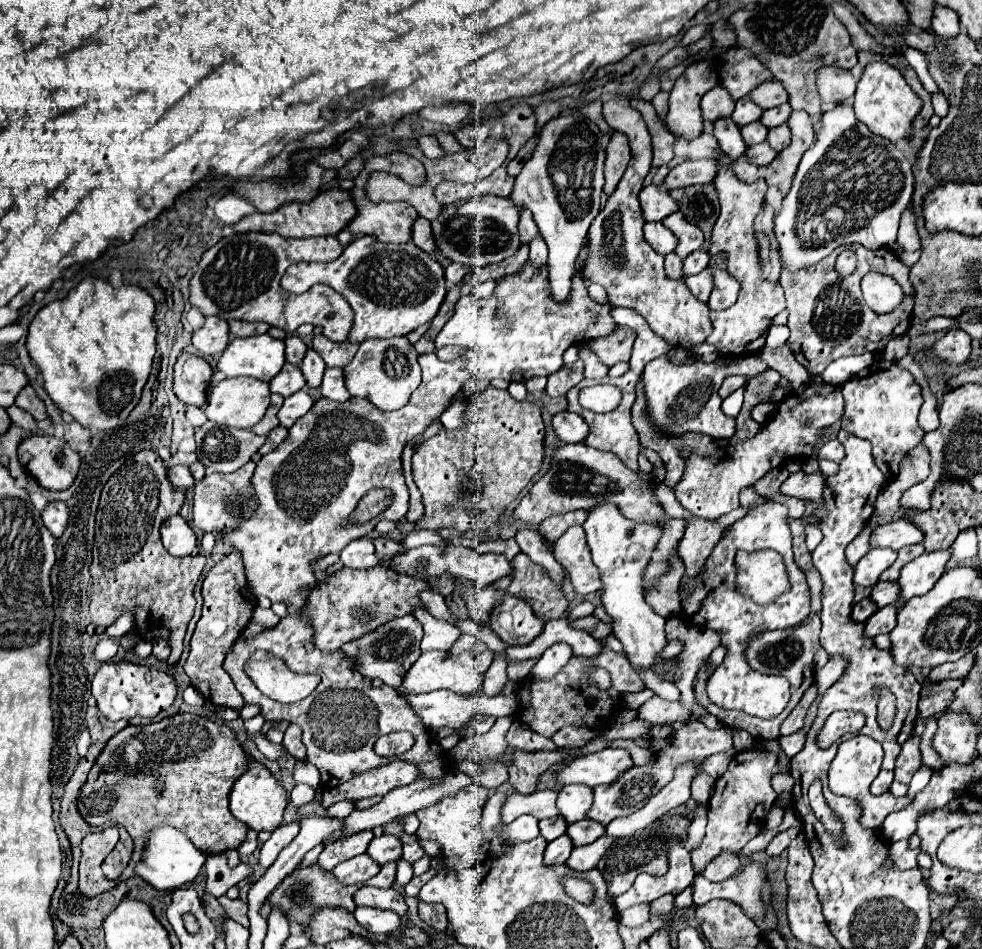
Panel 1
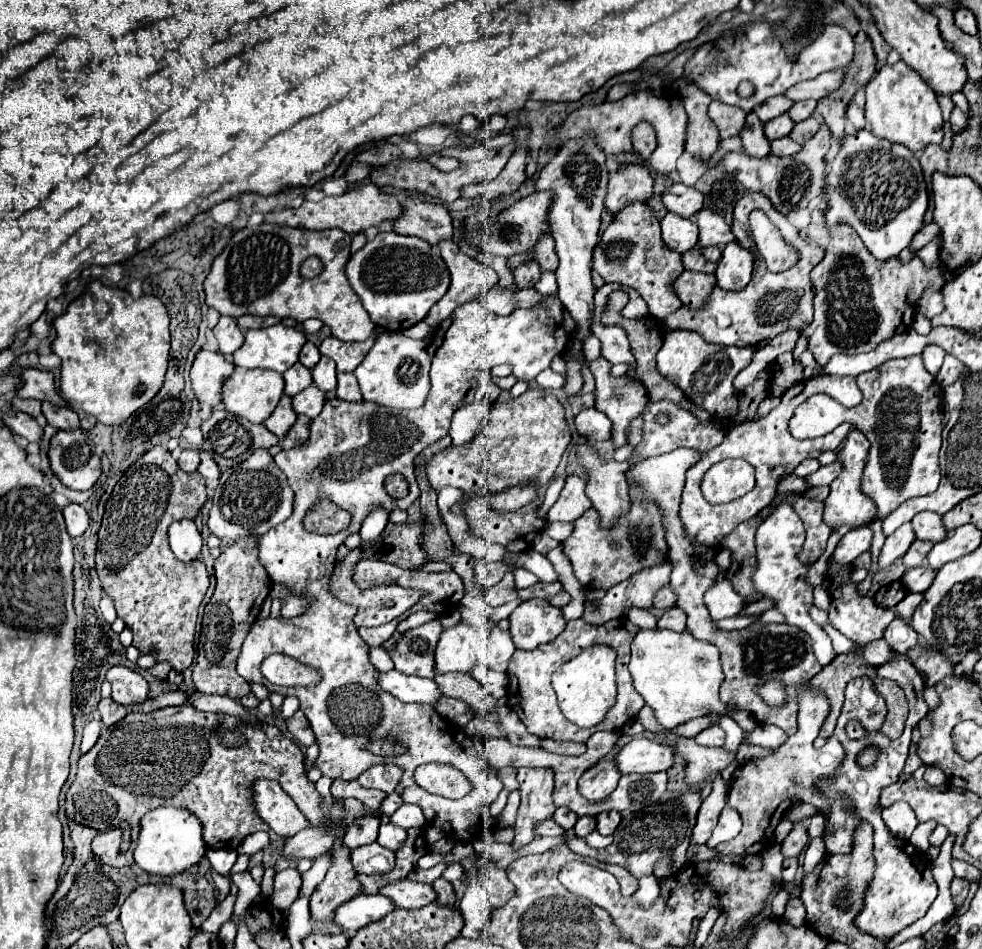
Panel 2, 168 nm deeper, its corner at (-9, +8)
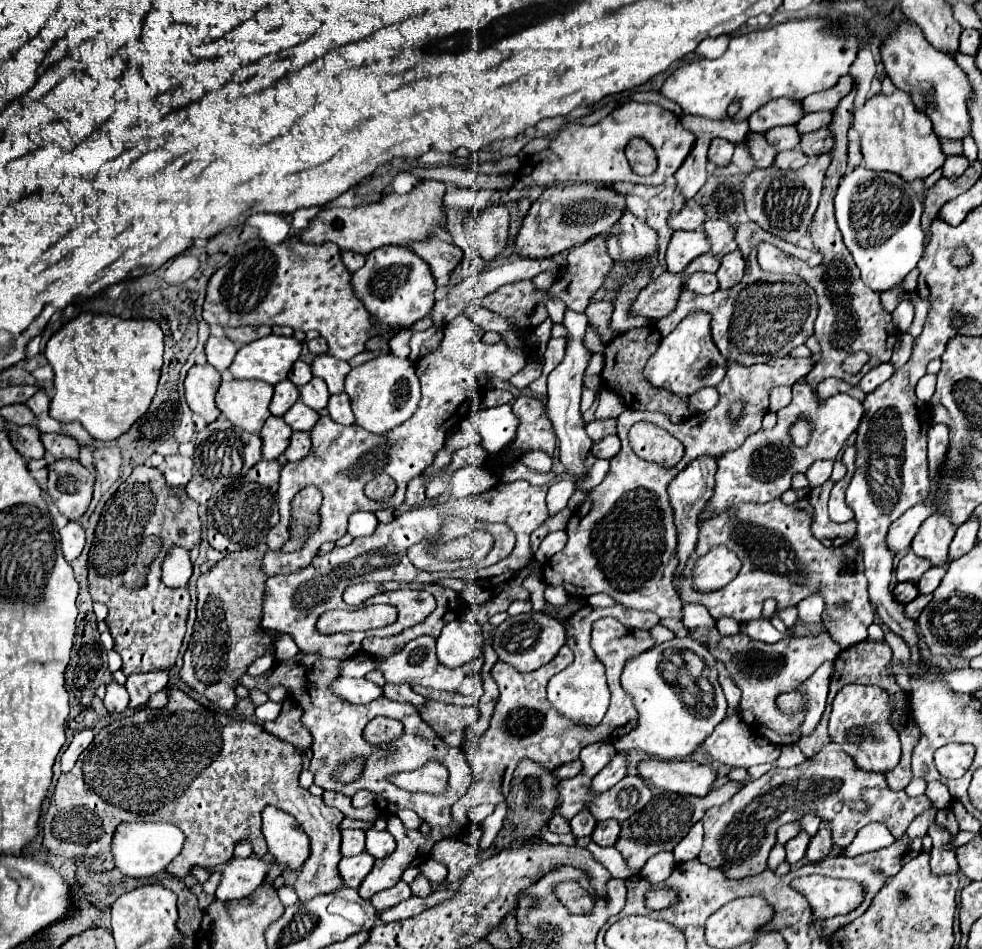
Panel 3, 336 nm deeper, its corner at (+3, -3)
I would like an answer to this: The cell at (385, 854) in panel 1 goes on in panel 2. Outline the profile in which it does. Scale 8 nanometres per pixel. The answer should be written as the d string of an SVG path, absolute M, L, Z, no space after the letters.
M392 823L380 825L378 843L384 845L384 847L388 847L388 849L392 849L392 851L398 851L398 849L404 845L406 837L408 837L408 833L406 833L406 829L402 829L402 827L396 827L396 825L392 825Z

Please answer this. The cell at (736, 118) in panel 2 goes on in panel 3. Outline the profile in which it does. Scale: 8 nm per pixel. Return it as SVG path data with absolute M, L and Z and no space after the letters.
M714 138L710 142L710 150L708 150L708 160L716 166L728 166L730 158L734 154L734 144L724 140L724 138Z

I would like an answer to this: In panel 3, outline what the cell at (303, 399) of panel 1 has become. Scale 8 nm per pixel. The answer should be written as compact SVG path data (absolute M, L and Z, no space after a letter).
M300 400L284 414L284 422L292 428L292 430L304 430L304 432L308 432L308 430L312 430L312 426L318 422L318 414L312 410L312 408L308 408L306 404L302 404Z

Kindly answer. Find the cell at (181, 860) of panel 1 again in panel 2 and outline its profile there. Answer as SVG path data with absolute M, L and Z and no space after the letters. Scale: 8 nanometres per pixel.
M158 807L142 817L142 831L134 851L134 859L146 873L178 875L196 865L204 857L204 853L206 845L202 839L202 825L186 809Z

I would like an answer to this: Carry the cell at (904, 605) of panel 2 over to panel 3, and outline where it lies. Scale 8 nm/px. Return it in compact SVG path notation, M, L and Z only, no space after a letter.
M920 594L916 600L908 602L908 604L906 604L906 612L908 612L908 616L910 616L912 620L918 620L918 616L920 616L922 610L930 604L930 600L932 600L932 594Z

